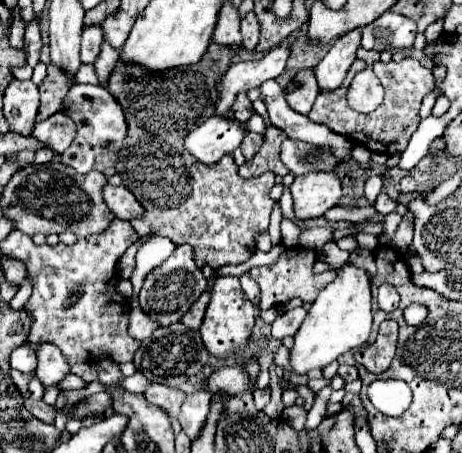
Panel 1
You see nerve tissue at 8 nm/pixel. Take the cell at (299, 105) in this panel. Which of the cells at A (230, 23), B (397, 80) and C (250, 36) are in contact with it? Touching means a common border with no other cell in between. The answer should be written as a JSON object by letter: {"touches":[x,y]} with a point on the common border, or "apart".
{"A":"apart","B":{"touches":[313,103]},"C":"apart"}

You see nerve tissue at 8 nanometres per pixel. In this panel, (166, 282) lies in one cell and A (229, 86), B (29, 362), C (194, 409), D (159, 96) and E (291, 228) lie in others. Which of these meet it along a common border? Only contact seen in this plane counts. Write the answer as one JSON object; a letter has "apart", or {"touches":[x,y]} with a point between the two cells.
{"A":"apart","B":"apart","C":"apart","D":{"touches":[192,253]},"E":"apart"}

